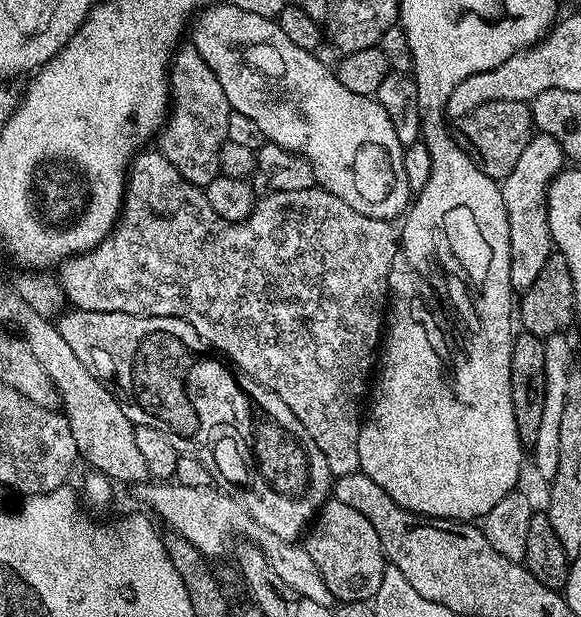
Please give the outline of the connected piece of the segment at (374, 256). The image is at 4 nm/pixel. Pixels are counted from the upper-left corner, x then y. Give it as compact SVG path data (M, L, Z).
M157 150L139 151L134 157L128 169L128 187L126 189L126 199L122 202L122 214L118 218L118 223L114 225L113 232L91 252L84 252L80 256L71 256L57 269L56 279L62 286L62 293L65 294L67 301L74 308L80 310L88 310L89 312L123 312L124 314L132 314L133 316L171 316L172 318L180 318L184 322L191 324L196 330L196 334L200 334L200 338L204 338L213 348L218 349L230 363L236 365L240 370L248 373L256 382L260 382L272 394L276 394L280 398L280 402L284 402L284 406L288 406L288 410L292 410L292 414L296 414L296 418L300 418L300 422L304 426L304 430L308 430L308 434L312 438L312 442L316 442L316 446L320 446L320 454L324 454L324 458L328 458L328 466L330 467L331 477L347 476L353 472L359 471L358 463L360 462L360 450L358 449L358 439L360 438L360 430L364 423L364 401L368 396L368 384L366 388L366 379L371 379L372 373L376 368L376 357L380 352L380 341L384 336L384 317L388 312L388 289L390 286L390 271L392 270L392 262L398 259L398 242L400 232L397 227L389 220L381 220L380 218L368 218L364 214L360 214L356 210L352 210L352 206L348 206L348 202L340 202L340 198L336 198L330 192L317 186L308 190L288 190L287 192L267 191L266 197L259 199L254 205L252 214L247 220L242 220L238 224L228 222L224 218L220 218L220 214L216 214L216 210L212 210L212 206L208 202L205 191L199 185L188 182L180 174L180 170L176 170L176 166L172 166L168 162L168 158L164 158L161 152Z

